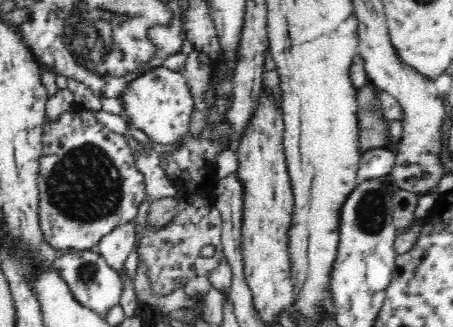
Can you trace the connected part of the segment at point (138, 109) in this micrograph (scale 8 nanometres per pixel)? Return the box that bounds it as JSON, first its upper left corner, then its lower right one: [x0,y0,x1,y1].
[119,64,194,145]

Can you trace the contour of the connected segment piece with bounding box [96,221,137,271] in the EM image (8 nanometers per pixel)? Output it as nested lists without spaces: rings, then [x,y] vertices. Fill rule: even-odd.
[[[124,222],[111,230],[97,245],[96,250],[114,269],[120,271],[126,258],[137,243],[135,224]]]

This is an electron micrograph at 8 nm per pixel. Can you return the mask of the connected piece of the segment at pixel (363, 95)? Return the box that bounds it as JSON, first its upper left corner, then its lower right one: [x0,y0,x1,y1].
[356,82,392,153]

